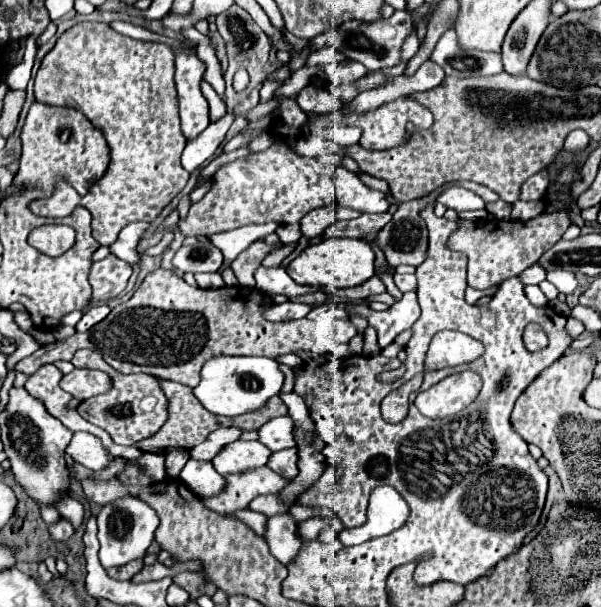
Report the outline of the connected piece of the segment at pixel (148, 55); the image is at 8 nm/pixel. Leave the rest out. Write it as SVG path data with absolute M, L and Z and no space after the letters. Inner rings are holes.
M78 23L42 59L34 97L82 111L108 141L110 167L82 199L82 207L92 215L92 235L100 245L112 245L120 229L134 219L154 221L184 189L190 177L180 165L186 139L180 131L174 57L166 44L124 37L108 31L104 23Z

